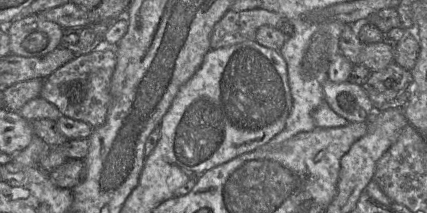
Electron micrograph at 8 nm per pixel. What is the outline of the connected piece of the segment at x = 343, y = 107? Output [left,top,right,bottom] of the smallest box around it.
[323,80,374,122]

